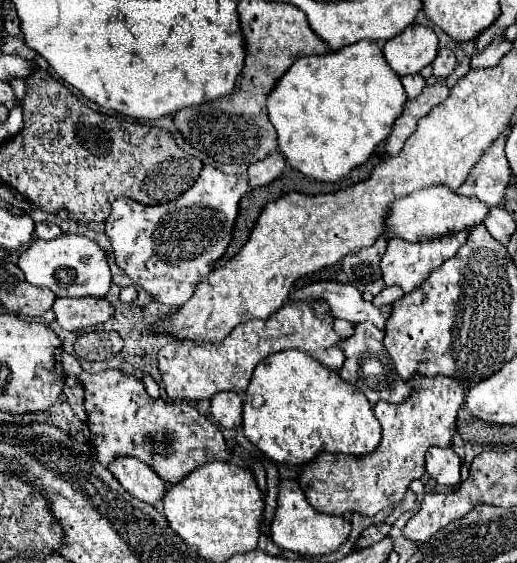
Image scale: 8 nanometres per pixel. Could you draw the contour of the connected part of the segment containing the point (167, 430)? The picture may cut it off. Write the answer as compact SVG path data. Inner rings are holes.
M65 351L62 355L65 375L81 379L85 387L87 425L93 435L91 443L95 447L95 457L101 463L109 465L117 455L131 455L153 467L165 483L175 483L205 463L229 461L233 457L221 429L189 403L151 399L143 381L125 375L119 369L91 374L82 370L76 357Z

